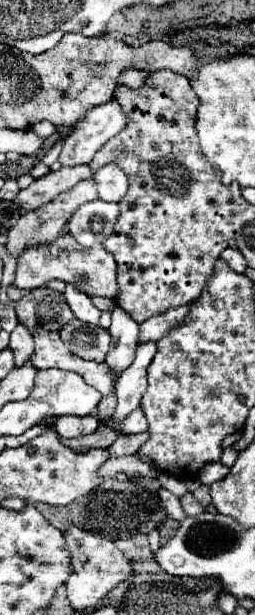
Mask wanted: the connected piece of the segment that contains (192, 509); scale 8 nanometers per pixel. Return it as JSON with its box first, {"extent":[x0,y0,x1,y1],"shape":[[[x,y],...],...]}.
{"extent":[181,493,205,515],"shape":[[[187,493],[187,495],[181,497],[181,505],[183,505],[183,509],[185,509],[187,515],[197,515],[197,513],[203,513],[203,511],[205,511],[205,509],[201,507],[201,503],[199,503],[191,493]]]}

